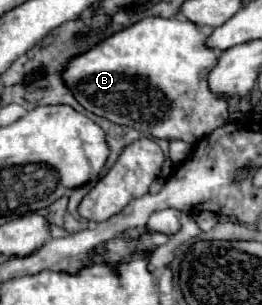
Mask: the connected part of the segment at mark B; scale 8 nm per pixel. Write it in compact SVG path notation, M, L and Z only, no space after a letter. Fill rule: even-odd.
M149 16L101 40L87 54L73 58L63 78L85 110L103 116L115 124L131 126L135 130L151 134L153 138L183 140L193 144L211 134L215 128L229 122L229 96L211 92L207 82L209 72L215 68L221 56L219 50L207 46L207 40L209 32L205 32L205 28L189 20L183 20L179 16L175 18Z

